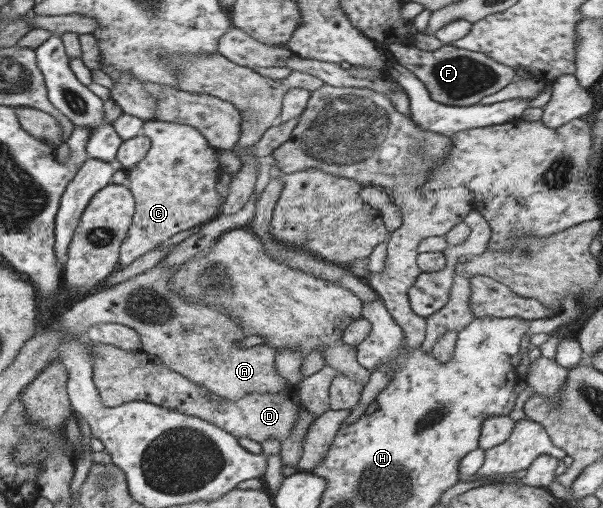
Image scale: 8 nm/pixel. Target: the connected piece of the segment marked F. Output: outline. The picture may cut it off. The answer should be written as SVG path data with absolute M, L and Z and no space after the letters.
M391 44L386 47L385 53L421 82L433 102L450 107L479 104L484 96L495 94L511 84L515 75L515 70L508 66L490 61L478 52L462 50L451 44L444 44L434 51L420 50L412 44Z

